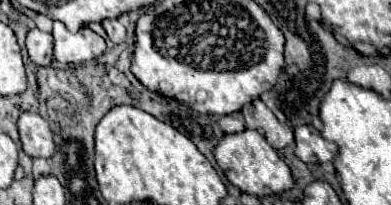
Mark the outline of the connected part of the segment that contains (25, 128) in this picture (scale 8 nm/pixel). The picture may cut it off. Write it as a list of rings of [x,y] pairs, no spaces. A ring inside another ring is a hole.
[[[22,112],[18,118],[18,130],[22,150],[32,158],[50,158],[54,154],[54,142],[48,122],[36,112]]]

